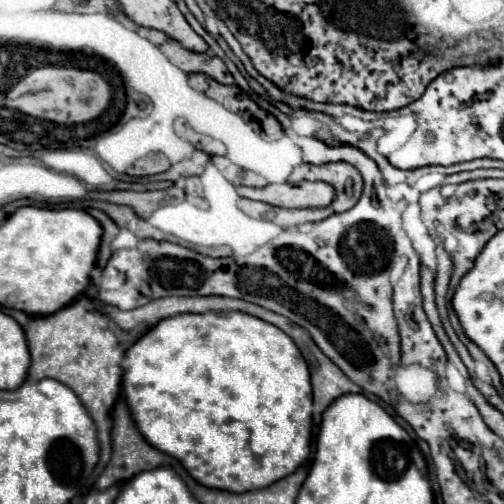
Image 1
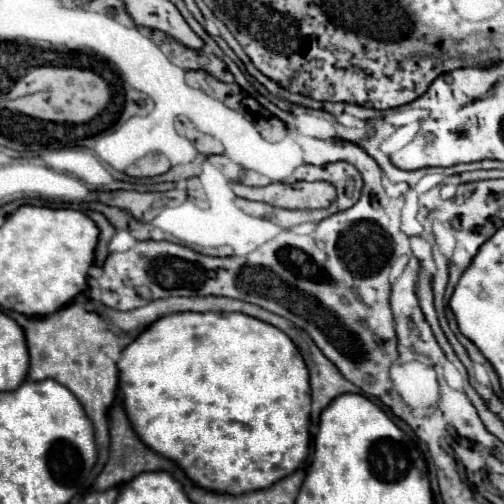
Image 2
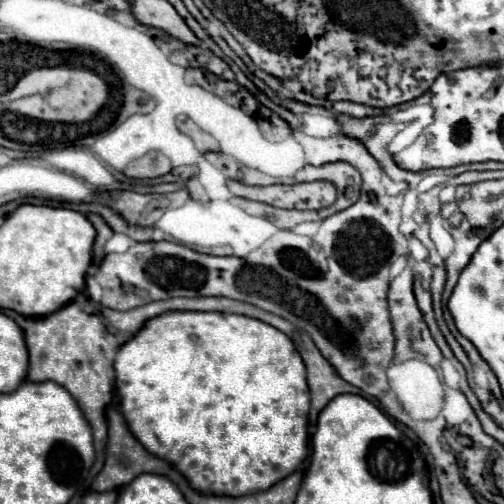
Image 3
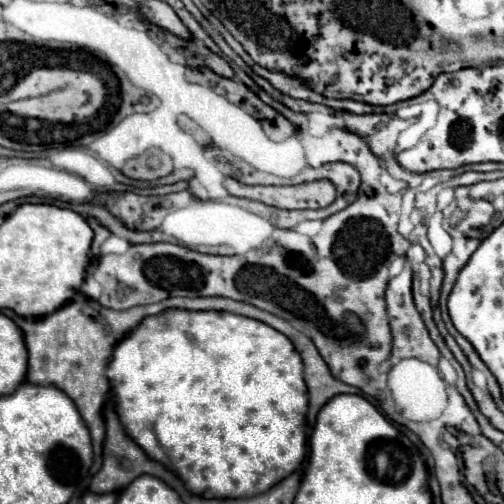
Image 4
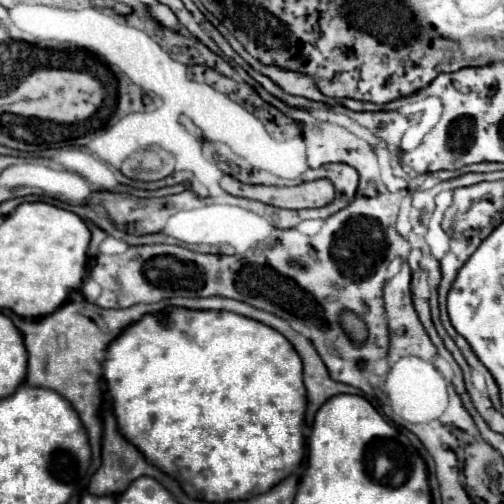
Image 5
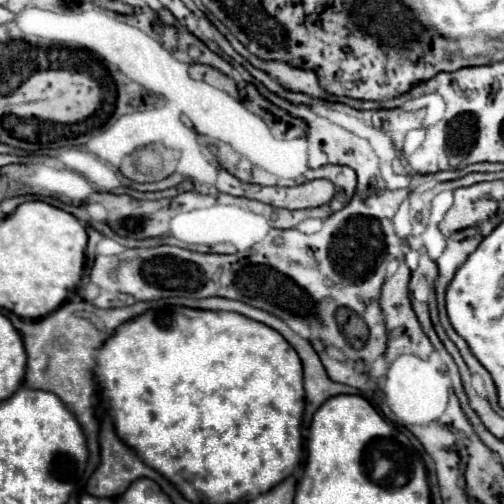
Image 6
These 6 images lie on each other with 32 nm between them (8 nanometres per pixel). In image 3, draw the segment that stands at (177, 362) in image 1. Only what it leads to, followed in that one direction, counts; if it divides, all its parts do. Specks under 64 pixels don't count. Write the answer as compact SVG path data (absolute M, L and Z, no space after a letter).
M166 312L164 316L156 316L148 320L148 324L120 348L116 364L114 364L116 390L122 398L122 414L132 428L132 434L152 452L168 462L172 462L188 480L194 490L204 494L228 494L228 496L244 496L268 490L272 484L290 476L302 460L308 456L308 410L310 410L310 392L306 382L304 362L284 332L272 328L250 316L240 314L222 314L222 312Z

